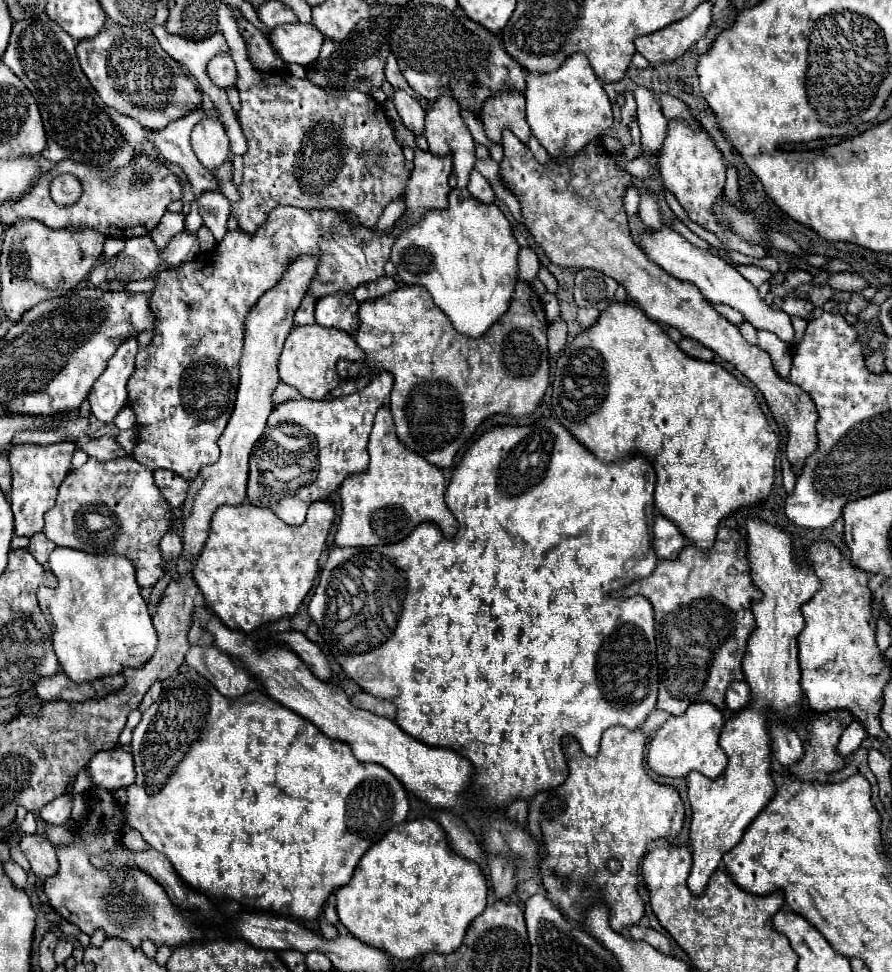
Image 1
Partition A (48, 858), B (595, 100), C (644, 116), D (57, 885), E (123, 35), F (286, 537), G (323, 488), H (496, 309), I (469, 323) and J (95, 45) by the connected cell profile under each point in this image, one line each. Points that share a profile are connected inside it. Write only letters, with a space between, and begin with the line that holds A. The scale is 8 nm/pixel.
A
B
C
D
E J
F
G
H I

